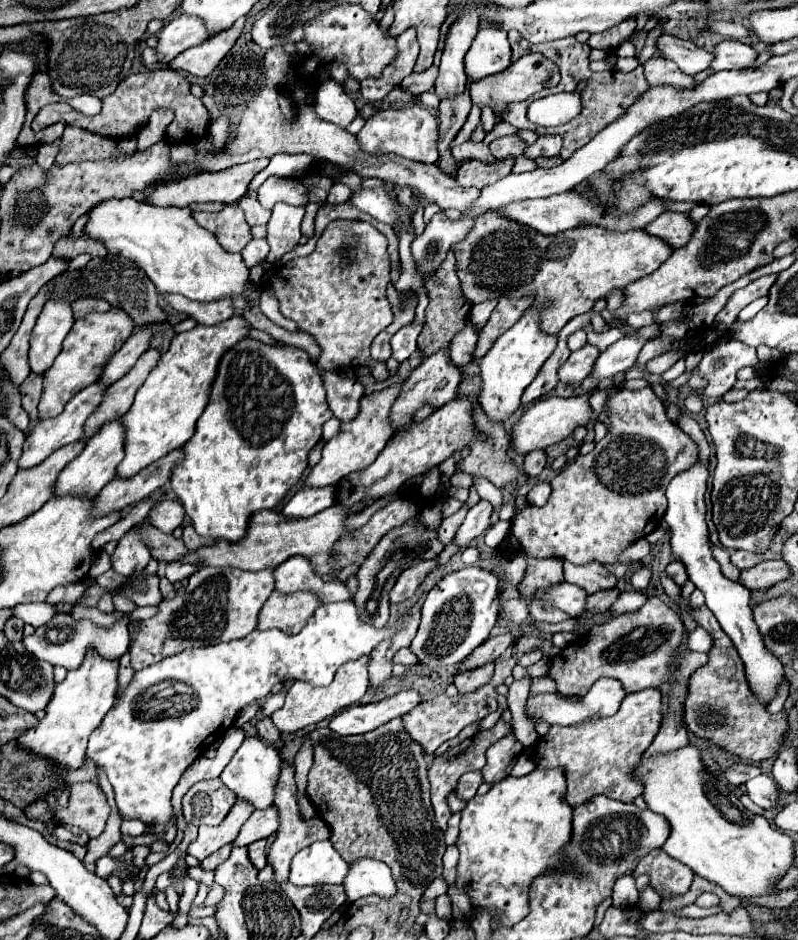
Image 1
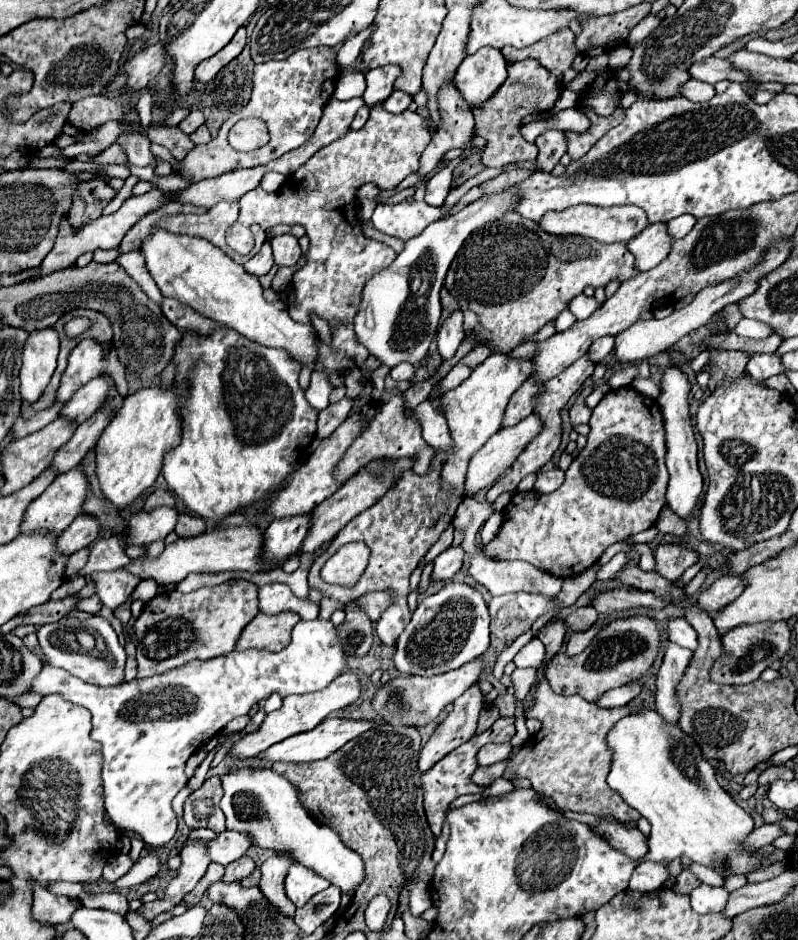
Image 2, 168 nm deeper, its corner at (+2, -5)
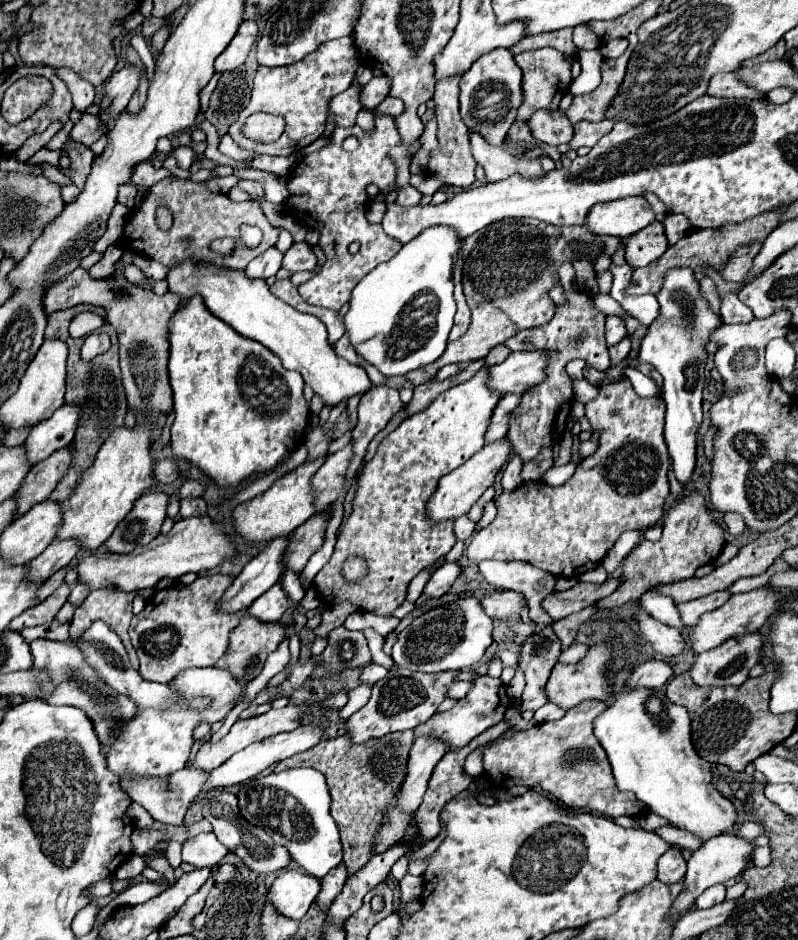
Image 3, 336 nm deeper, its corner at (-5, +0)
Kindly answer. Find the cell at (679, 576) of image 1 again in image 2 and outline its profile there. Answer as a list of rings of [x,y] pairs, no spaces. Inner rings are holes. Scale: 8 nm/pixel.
[[[661,544],[655,550],[655,572],[661,574],[663,578],[675,582],[697,560],[699,560],[699,554],[695,550],[691,550],[691,548]]]

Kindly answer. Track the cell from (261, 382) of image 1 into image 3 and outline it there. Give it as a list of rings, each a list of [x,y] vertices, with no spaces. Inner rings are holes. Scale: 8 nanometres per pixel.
[[[192,297],[170,321],[170,385],[174,393],[174,425],[170,447],[174,459],[184,459],[198,467],[218,487],[240,487],[252,475],[264,475],[284,463],[294,447],[302,443],[308,427],[310,407],[302,395],[304,379],[296,371],[284,369],[280,357],[268,347],[236,333],[228,323],[214,317],[200,297]]]

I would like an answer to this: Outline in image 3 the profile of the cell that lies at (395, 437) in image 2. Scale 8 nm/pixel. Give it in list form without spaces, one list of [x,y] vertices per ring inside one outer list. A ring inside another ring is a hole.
[[[350,441],[344,449],[336,451],[326,459],[326,463],[318,469],[318,473],[312,477],[312,487],[316,489],[316,509],[318,513],[324,511],[328,505],[332,505],[338,495],[346,487],[346,469],[352,461],[352,447]]]

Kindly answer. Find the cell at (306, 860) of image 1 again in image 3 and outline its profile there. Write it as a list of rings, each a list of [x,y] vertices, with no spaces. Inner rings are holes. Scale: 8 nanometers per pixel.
[[[286,869],[270,885],[266,899],[282,915],[300,921],[306,915],[308,907],[314,903],[318,893],[320,893],[320,879],[310,877],[300,869]]]

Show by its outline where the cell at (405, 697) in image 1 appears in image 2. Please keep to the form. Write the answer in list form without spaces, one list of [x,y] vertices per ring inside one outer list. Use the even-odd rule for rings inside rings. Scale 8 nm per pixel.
[[[325,718],[313,730],[309,730],[305,734],[295,734],[293,738],[287,738],[287,740],[281,740],[281,742],[273,744],[271,748],[263,750],[261,754],[257,754],[257,758],[261,762],[313,762],[313,760],[321,760],[321,758],[327,758],[329,754],[333,754],[335,750],[339,750],[339,746],[347,744],[349,740],[353,740],[355,736],[367,732],[373,726],[375,726],[373,722],[355,722],[355,720],[341,720],[341,718]]]

